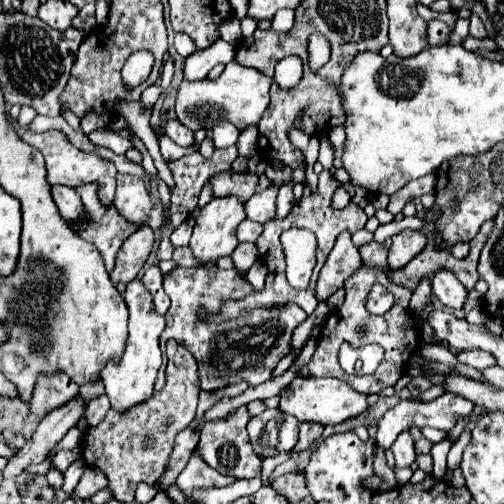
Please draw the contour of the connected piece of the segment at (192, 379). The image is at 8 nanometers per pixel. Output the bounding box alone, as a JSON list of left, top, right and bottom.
[84,339,200,501]

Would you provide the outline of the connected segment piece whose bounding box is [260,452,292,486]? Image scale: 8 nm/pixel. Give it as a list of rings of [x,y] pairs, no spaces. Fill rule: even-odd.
[[[282,452],[276,456],[267,457],[262,460],[262,475],[260,476],[264,486],[269,485],[269,477],[274,469],[281,463],[285,462],[291,457],[292,452]]]

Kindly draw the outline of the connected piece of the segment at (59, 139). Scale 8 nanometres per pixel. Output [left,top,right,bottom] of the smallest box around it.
[22,131,116,205]

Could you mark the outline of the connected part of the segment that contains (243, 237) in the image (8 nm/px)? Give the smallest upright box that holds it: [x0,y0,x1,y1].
[238,219,264,243]

